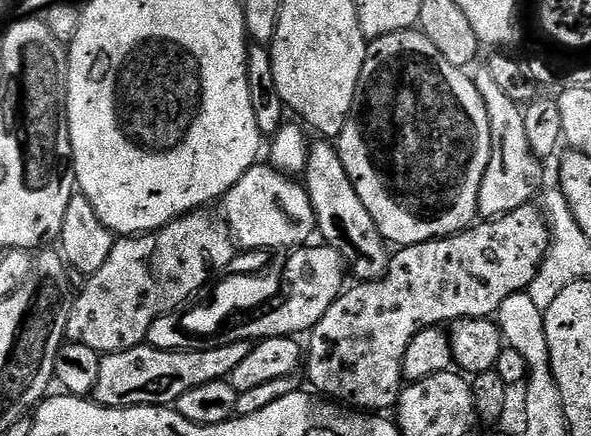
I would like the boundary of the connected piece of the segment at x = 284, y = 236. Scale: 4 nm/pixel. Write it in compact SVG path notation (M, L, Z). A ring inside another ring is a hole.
M264 161L257 162L255 167L242 173L242 177L224 196L222 206L222 218L228 225L235 246L248 253L261 249L280 251L283 247L299 249L311 240L308 239L311 235L317 234L314 209L303 182Z

